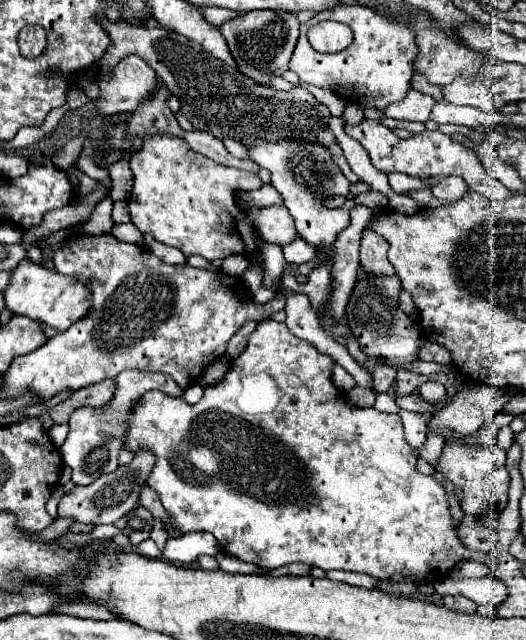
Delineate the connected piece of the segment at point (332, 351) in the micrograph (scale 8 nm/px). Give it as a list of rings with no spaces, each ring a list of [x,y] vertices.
[[[289,292],[287,304],[285,304],[285,314],[287,314],[285,324],[293,336],[303,338],[303,340],[311,342],[319,352],[329,354],[339,366],[343,366],[355,378],[357,386],[363,386],[363,388],[373,386],[371,374],[349,356],[347,348],[341,342],[335,342],[335,338],[331,338],[331,334],[323,334],[323,330],[319,330],[319,318],[315,318],[315,312],[311,310],[311,304],[307,302],[307,294]]]

